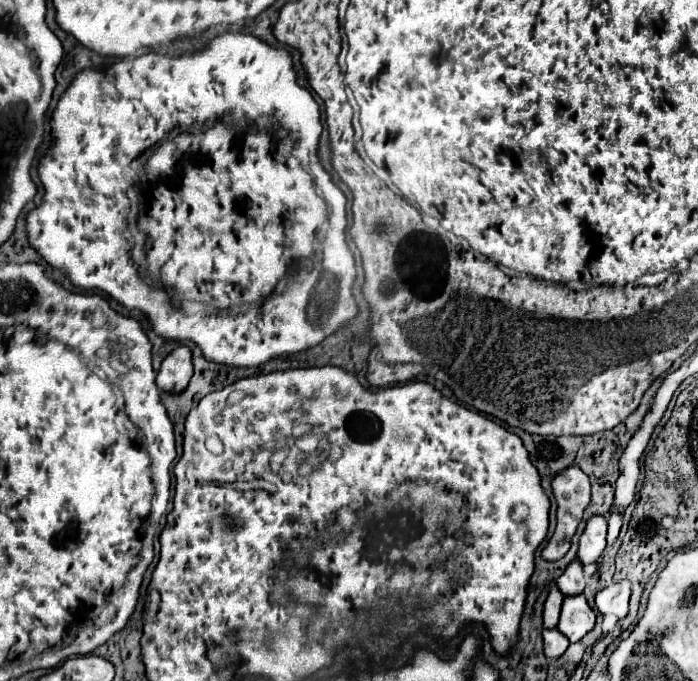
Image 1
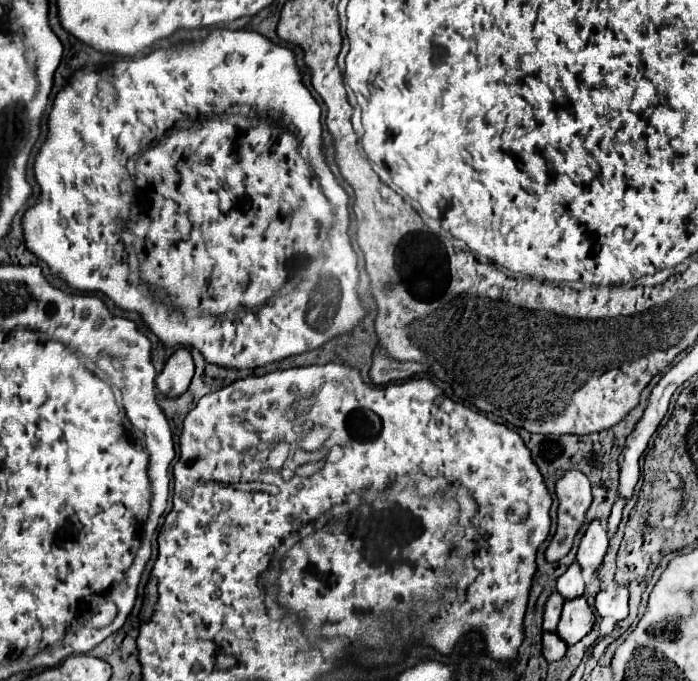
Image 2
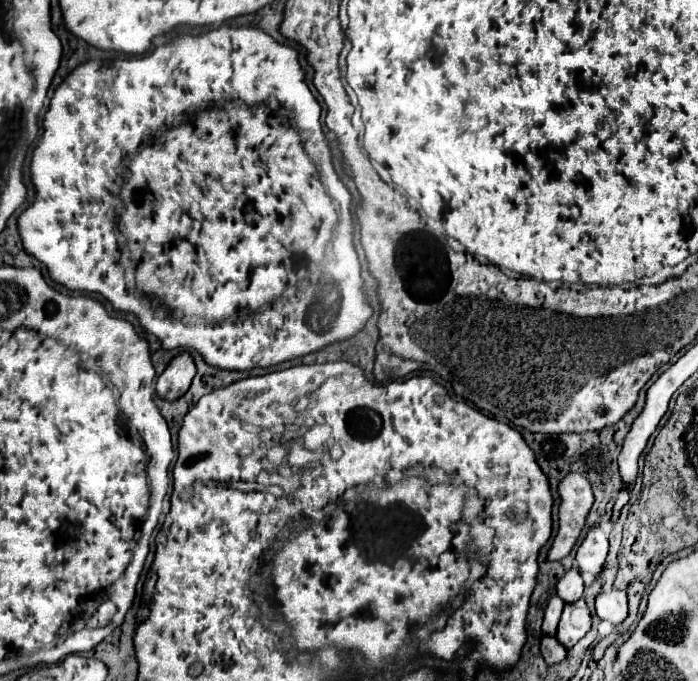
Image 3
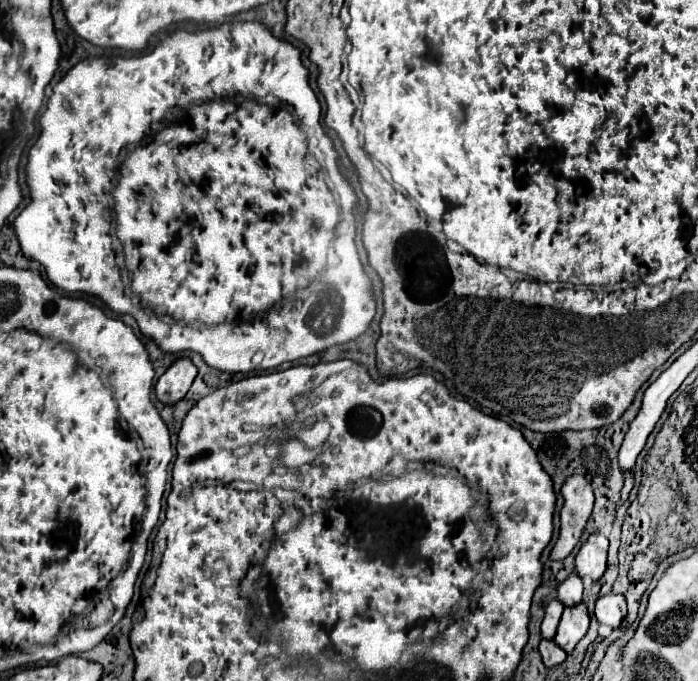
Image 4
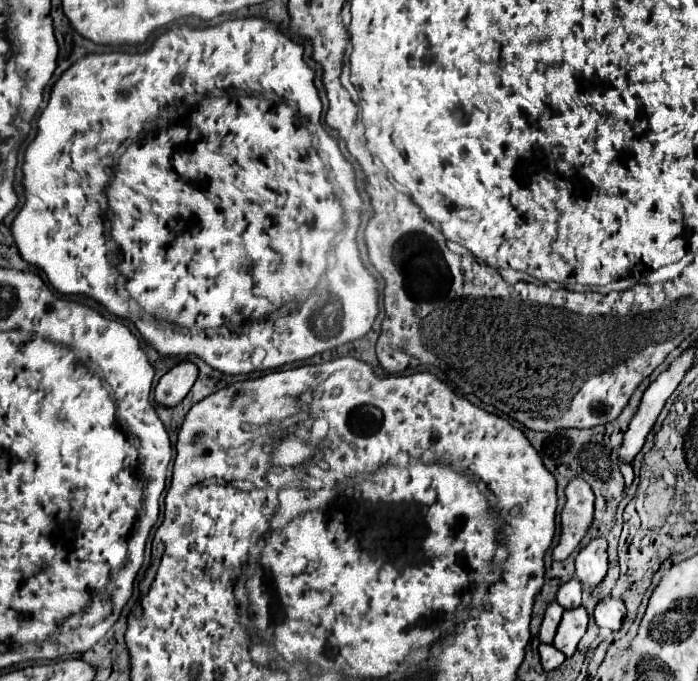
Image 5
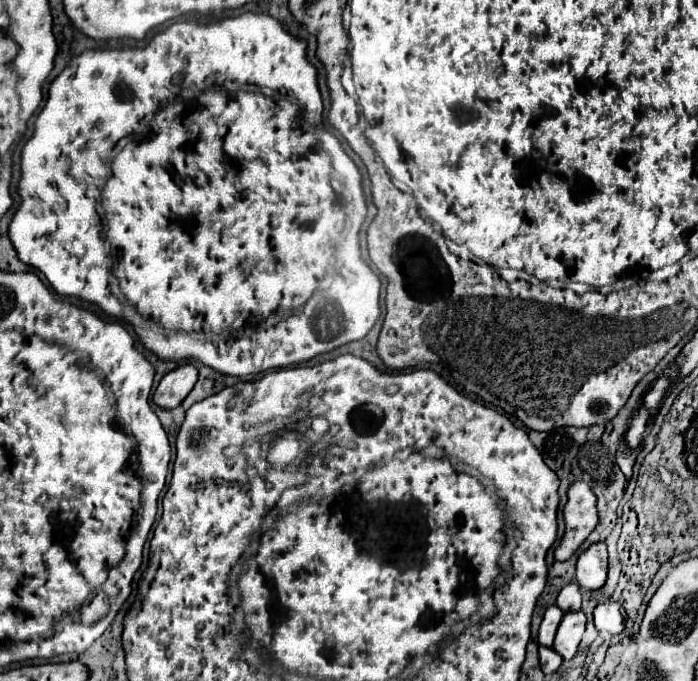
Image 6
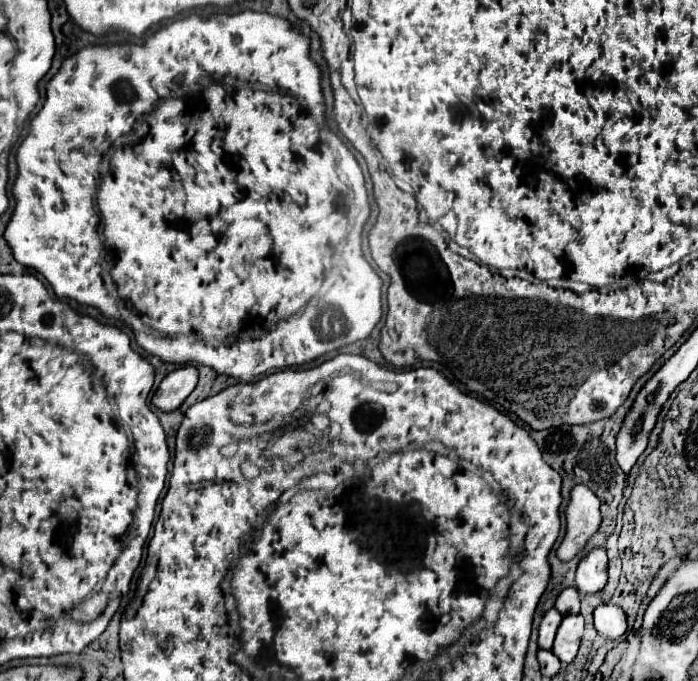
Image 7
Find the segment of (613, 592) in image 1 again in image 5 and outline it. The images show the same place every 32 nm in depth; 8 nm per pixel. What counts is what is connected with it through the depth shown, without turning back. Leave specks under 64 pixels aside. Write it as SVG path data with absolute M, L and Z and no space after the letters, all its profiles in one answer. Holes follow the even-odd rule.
M608 598L608 600L598 602L596 604L596 610L594 610L596 626L598 628L608 628L612 632L618 632L622 628L624 616L626 616L624 602L622 600L616 600L616 598Z

